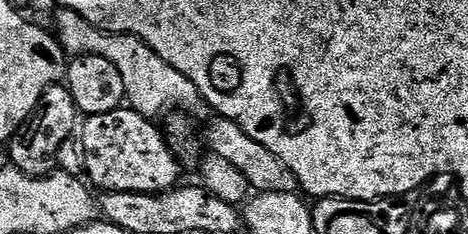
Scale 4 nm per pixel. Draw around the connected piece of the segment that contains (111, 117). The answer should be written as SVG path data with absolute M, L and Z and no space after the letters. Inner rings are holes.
M128 108L88 115L79 130L88 181L101 192L118 190L144 194L162 194L178 185L182 163L164 133L153 126L156 125L150 119Z

